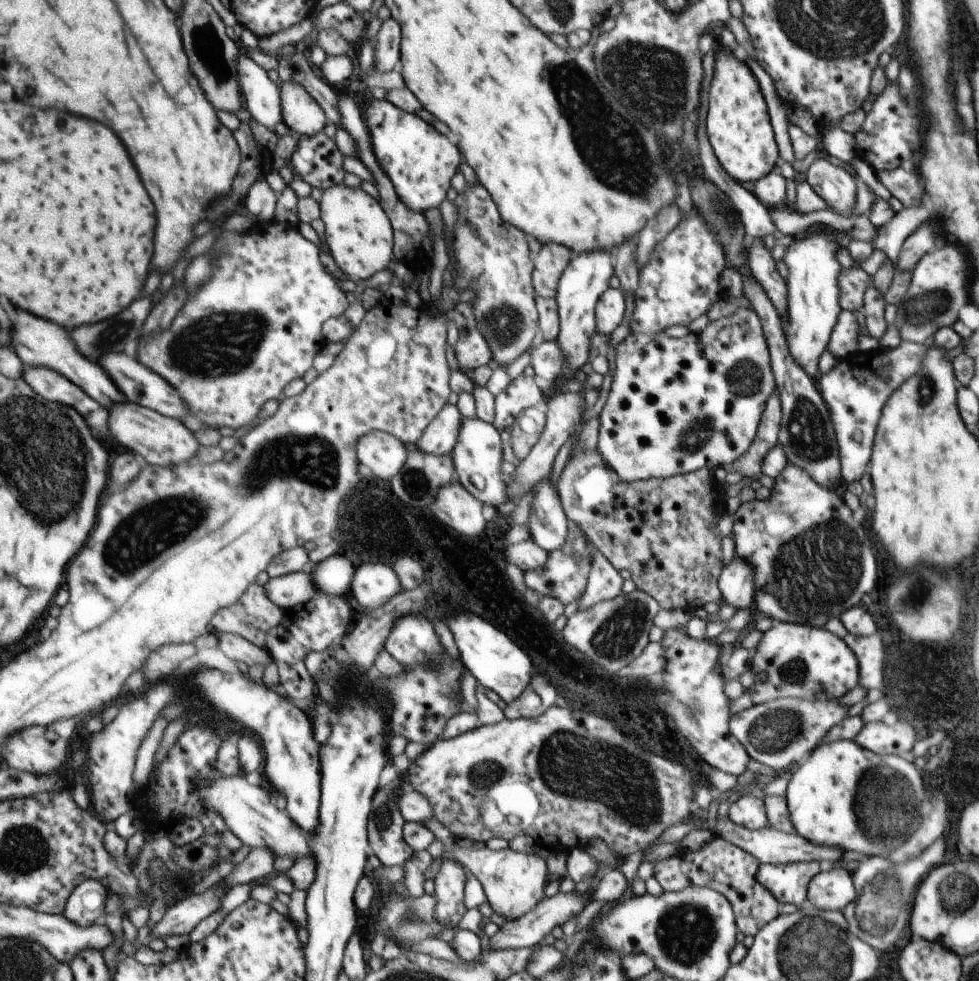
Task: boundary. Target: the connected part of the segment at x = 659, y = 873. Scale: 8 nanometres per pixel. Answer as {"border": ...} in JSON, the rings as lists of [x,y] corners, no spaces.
{"border":[[[713,836],[698,851],[679,851],[673,856],[660,860],[654,866],[653,877],[663,891],[678,891],[687,884],[707,886],[722,893],[733,906],[735,924],[741,934],[754,934],[777,919],[781,904],[775,897],[755,880],[758,860],[743,849],[732,845],[730,841]]]}

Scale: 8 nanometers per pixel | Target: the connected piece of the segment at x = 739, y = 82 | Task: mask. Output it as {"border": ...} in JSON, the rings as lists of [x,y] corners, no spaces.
{"border":[[[713,45],[714,65],[708,86],[708,107],[706,111],[706,133],[721,168],[739,184],[757,182],[767,176],[777,160],[777,148],[773,129],[769,126],[767,107],[759,94],[757,81],[745,62],[739,62],[725,52],[724,46]]]}

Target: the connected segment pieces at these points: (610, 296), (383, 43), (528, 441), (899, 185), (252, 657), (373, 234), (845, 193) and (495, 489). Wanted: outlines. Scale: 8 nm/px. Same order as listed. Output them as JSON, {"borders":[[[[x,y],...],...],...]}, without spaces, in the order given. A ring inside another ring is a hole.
{"borders":[[[[607,289],[603,292],[594,308],[597,318],[597,332],[609,335],[623,320],[625,316],[625,300],[619,289]]],[[[393,18],[382,20],[376,36],[377,44],[373,49],[375,72],[387,72],[399,60],[399,24]]],[[[531,407],[517,416],[510,430],[510,447],[519,463],[529,454],[544,429],[546,416],[543,407]]],[[[901,168],[875,172],[877,180],[885,186],[891,197],[895,197],[903,207],[917,207],[922,197],[922,182],[914,172],[905,172]]],[[[221,633],[218,636],[218,648],[225,656],[236,662],[247,663],[249,666],[253,666],[253,664],[263,664],[263,666],[266,666],[273,657],[268,649],[260,649],[244,636],[233,633]]],[[[343,183],[325,190],[320,205],[328,250],[343,272],[357,282],[385,269],[391,260],[391,228],[389,228],[389,219],[376,199],[373,200],[369,194],[365,194],[361,187],[349,187]]],[[[826,155],[819,156],[807,168],[805,179],[829,210],[843,216],[852,214],[855,196],[854,177]]],[[[462,417],[457,433],[455,446],[451,449],[452,460],[457,481],[461,483],[482,504],[491,505],[495,512],[508,511],[510,506],[506,495],[506,475],[500,471],[501,458],[501,434],[492,423],[485,422],[480,418]]]]}

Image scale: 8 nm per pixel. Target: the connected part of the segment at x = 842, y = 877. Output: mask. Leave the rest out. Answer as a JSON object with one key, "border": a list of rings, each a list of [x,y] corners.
{"border":[[[836,865],[828,872],[819,872],[811,878],[806,888],[806,903],[822,911],[841,911],[845,904],[855,900],[855,890],[851,876],[843,870],[843,865]]]}

